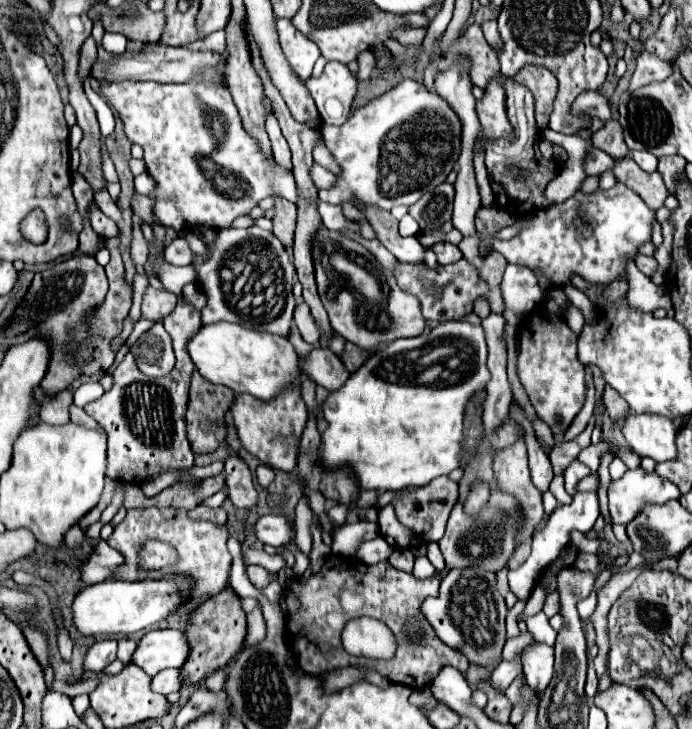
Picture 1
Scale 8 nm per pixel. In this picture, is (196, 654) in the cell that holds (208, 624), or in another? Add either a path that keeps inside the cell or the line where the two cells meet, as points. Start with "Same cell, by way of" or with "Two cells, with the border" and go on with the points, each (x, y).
Same cell, by way of (203, 639)

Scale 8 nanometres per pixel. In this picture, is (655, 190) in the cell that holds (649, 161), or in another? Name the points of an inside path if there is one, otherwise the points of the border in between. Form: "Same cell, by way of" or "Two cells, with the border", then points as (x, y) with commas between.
Two cells, with the border (630, 155), (636, 161), (636, 164), (638, 164), (638, 166), (640, 166), (640, 168), (643, 168), (645, 171), (657, 170)

